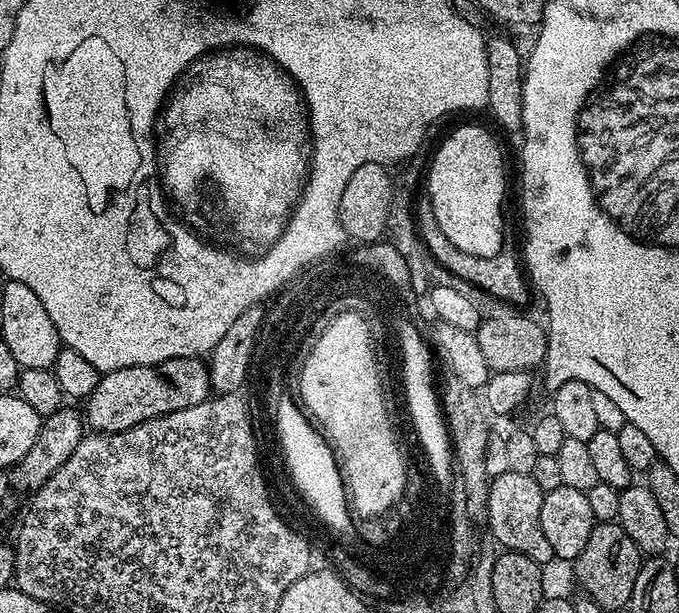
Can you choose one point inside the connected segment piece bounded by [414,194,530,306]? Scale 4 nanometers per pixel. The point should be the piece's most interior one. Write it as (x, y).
(502, 275)

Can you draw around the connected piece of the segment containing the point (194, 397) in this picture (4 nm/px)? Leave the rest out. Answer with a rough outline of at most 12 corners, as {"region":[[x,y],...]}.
{"region":[[170,358],[101,375],[86,401],[96,434],[198,406],[203,359]]}

